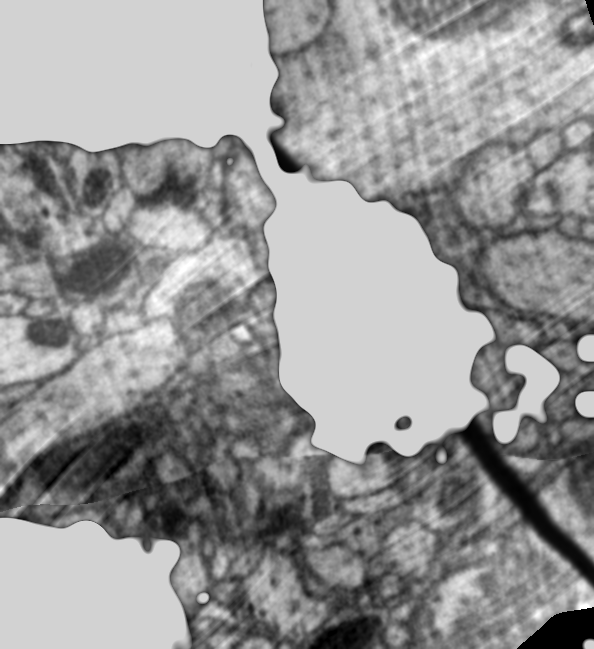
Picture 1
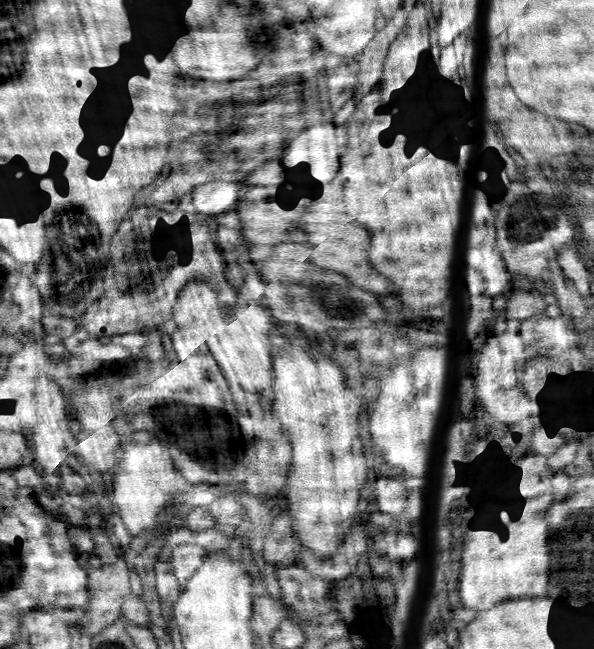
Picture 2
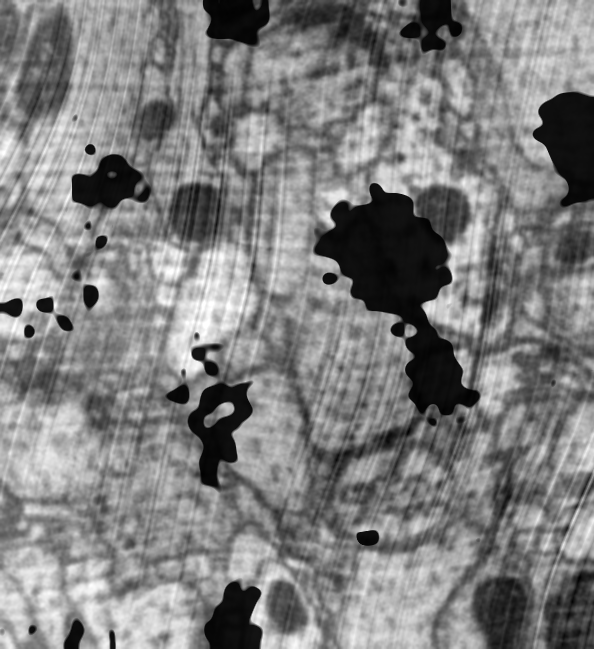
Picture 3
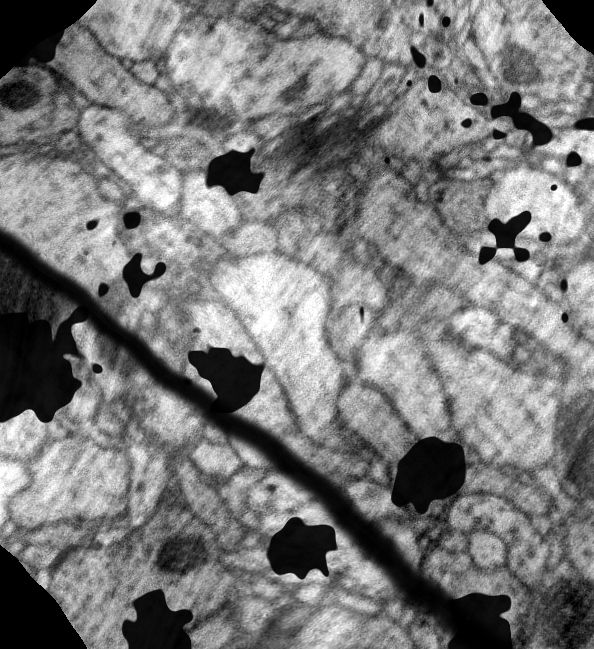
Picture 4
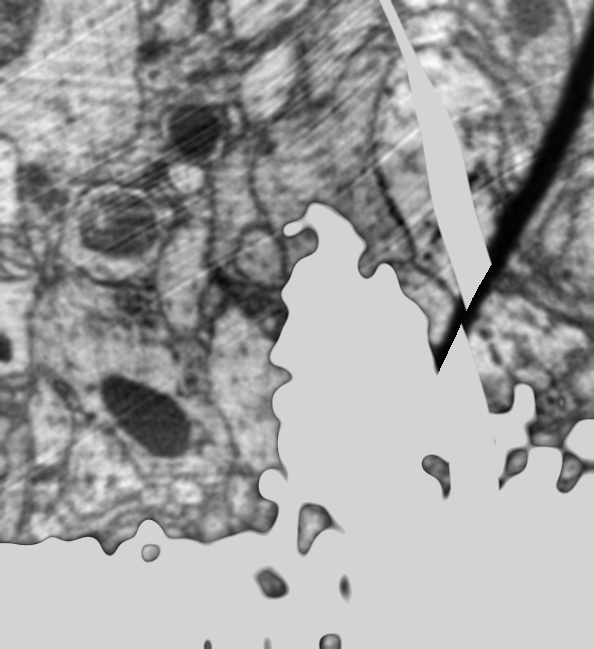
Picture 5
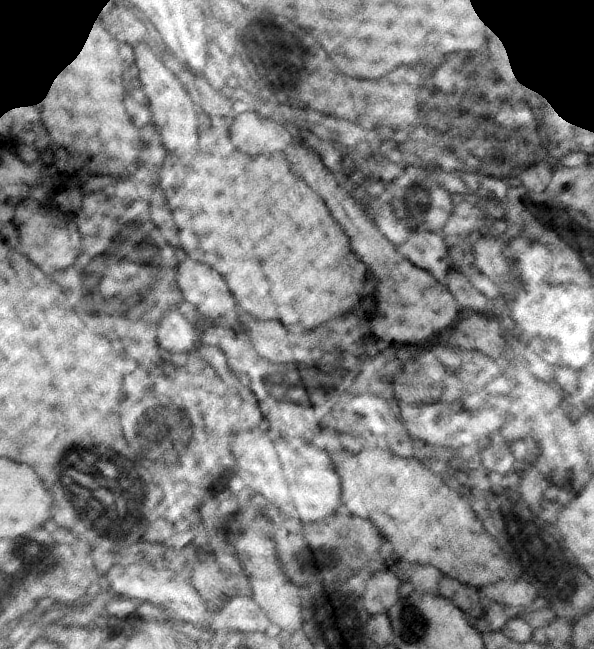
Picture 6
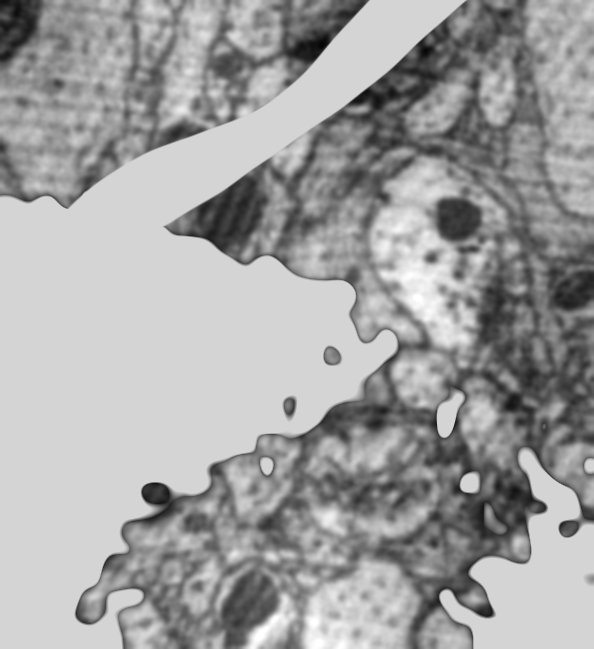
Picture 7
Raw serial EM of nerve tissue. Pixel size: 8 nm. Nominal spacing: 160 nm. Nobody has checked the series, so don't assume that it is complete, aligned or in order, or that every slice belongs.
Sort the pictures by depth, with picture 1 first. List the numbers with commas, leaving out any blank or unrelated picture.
1, 6, 2, 5, 7, 3, 4

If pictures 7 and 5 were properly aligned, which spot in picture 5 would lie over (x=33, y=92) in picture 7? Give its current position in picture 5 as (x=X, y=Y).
(x=36, y=76)

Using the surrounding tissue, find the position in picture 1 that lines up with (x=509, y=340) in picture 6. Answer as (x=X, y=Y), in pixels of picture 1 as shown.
(x=293, y=541)

